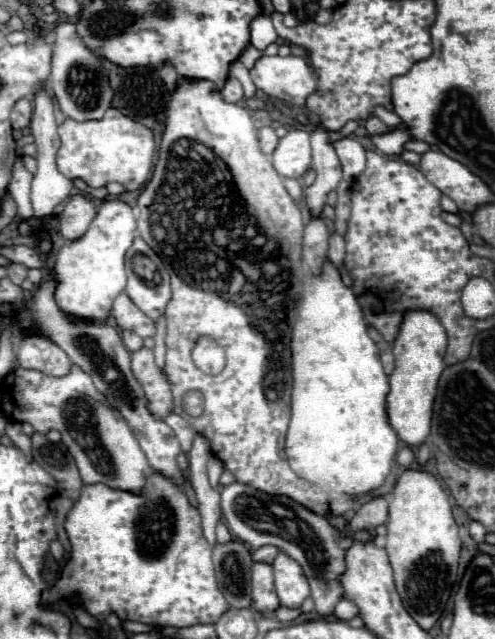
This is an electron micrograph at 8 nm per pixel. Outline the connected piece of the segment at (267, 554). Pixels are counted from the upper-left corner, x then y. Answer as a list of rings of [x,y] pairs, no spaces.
[[[261,546],[261,548],[257,548],[255,552],[253,552],[253,560],[255,562],[273,562],[275,560],[275,556],[277,556],[277,546]]]

